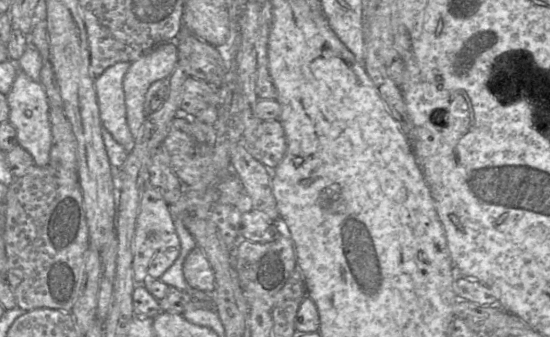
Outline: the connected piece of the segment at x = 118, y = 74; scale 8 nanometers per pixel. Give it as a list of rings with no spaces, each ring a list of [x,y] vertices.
[[[118,62],[95,78],[95,90],[102,126],[113,138],[130,152],[135,140],[126,118],[123,80],[130,63]]]

